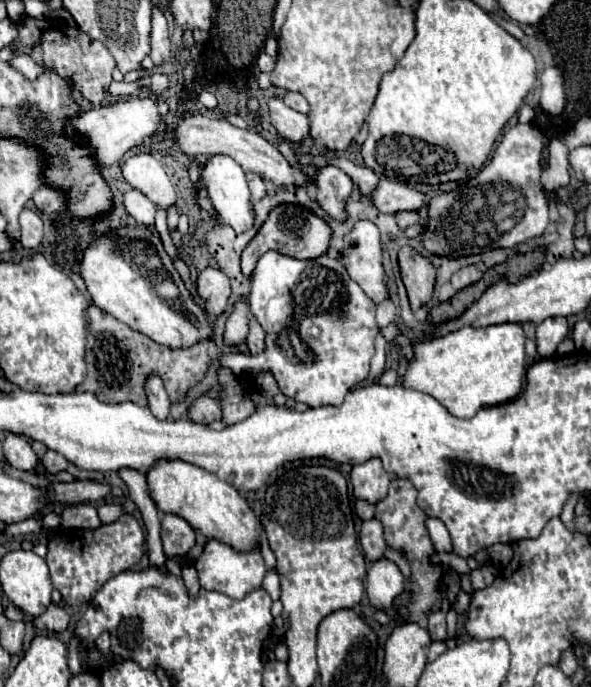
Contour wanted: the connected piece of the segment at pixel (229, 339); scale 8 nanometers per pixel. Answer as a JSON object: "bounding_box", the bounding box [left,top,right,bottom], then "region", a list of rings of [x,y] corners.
{"bounding_box":[225,300,249,344],"region":[[[239,300],[225,326],[225,344],[245,342],[247,324],[249,324],[249,304],[247,300]]]}

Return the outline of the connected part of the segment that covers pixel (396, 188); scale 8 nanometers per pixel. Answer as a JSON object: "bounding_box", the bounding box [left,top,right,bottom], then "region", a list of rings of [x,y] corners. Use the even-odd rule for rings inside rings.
{"bounding_box":[371,178,425,214],"region":[[[389,178],[379,180],[379,184],[371,192],[371,200],[373,206],[385,214],[395,214],[399,210],[413,212],[425,204],[425,196],[419,190],[409,188],[405,182]]]}

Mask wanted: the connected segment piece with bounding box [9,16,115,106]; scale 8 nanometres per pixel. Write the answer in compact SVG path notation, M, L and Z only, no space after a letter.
M25 16L21 22L17 22L17 30L19 30L17 38L9 44L17 54L29 54L33 62L37 62L39 66L57 72L63 80L67 80L71 90L81 92L81 96L93 106L105 104L111 98L109 84L113 82L111 72L115 68L115 60L103 42L93 40L81 28L71 26L65 20L57 18L49 20Z

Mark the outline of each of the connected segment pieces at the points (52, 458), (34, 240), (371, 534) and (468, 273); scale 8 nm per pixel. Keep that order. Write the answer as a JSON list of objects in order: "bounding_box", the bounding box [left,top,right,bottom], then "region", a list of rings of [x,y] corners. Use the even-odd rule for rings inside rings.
[{"bounding_box":[41,450,69,474],"region":[[[47,450],[47,454],[43,456],[41,462],[43,462],[45,470],[51,472],[51,474],[57,474],[61,470],[67,470],[67,466],[69,466],[69,462],[59,452],[55,452],[55,450]]]},{"bounding_box":[19,208,43,248],"region":[[[25,208],[19,216],[19,226],[21,226],[21,246],[23,248],[37,248],[43,240],[43,220],[37,210]]]},{"bounding_box":[359,520,385,562],"region":[[[367,520],[363,522],[361,526],[361,532],[359,532],[359,542],[361,542],[361,548],[365,552],[365,558],[369,562],[377,562],[377,560],[383,560],[385,558],[385,538],[383,538],[383,526],[379,524],[379,520]]]},{"bounding_box":[451,262,485,290],"region":[[[479,262],[479,264],[473,264],[473,266],[467,266],[467,268],[461,268],[459,272],[455,272],[453,274],[453,278],[451,278],[451,284],[453,284],[453,288],[455,290],[463,290],[463,288],[467,288],[467,286],[471,286],[471,284],[475,284],[483,274],[485,274],[485,264],[483,262]]]}]

